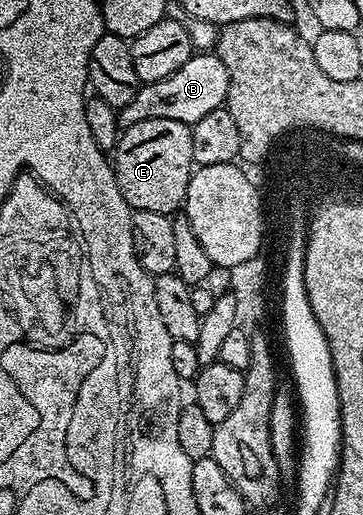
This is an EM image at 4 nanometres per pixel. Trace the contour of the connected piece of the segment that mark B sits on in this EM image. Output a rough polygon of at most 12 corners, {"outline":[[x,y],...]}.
{"outline":[[195,53],[176,73],[141,84],[117,112],[128,128],[193,125],[225,104],[228,69]]}

